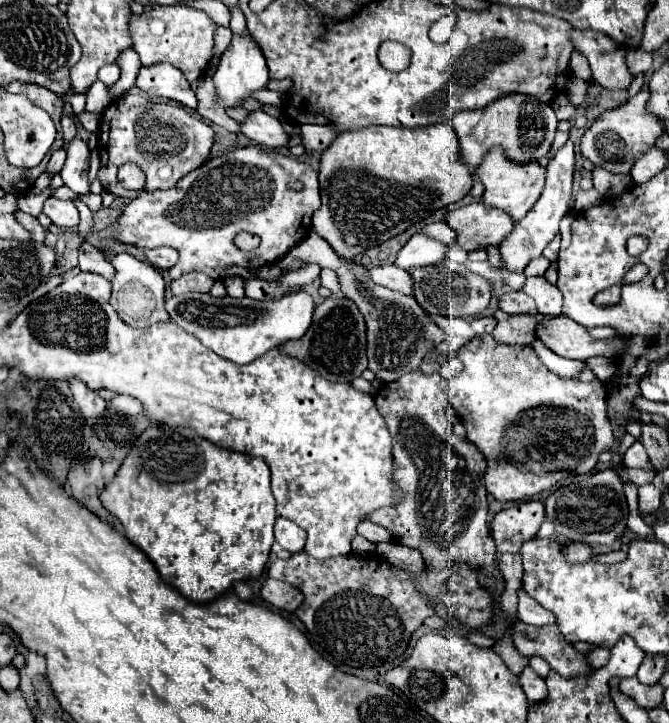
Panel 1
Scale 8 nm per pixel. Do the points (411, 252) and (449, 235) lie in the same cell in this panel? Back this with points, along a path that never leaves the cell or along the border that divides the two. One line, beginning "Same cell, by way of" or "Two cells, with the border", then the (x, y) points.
Two cells, with the border (419, 233), (430, 236), (449, 247)

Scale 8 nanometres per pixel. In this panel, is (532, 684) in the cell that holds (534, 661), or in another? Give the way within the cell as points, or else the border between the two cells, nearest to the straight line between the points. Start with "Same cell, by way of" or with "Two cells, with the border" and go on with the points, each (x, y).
Two cells, with the border (528, 665), (531, 668), (533, 668), (533, 670), (535, 670), (535, 672), (539, 676), (541, 676), (541, 678), (545, 679)

